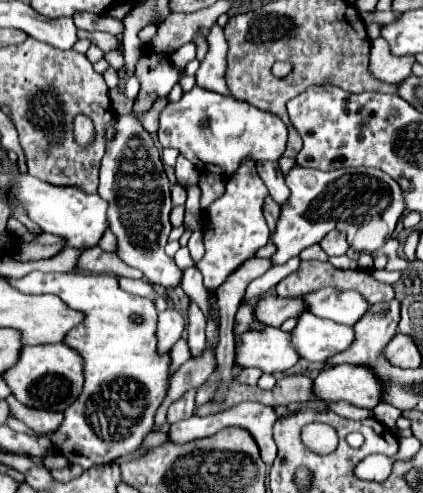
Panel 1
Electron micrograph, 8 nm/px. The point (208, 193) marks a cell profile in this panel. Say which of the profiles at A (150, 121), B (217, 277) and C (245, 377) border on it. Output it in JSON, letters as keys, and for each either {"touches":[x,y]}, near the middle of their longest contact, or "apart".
{"A":"apart","B":{"touches":[220,194]},"C":"apart"}

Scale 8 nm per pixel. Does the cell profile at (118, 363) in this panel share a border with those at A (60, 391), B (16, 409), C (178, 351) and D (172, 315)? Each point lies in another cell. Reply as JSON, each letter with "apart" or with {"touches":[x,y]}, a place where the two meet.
{"A":{"touches":[82,371]},"B":{"touches":[59,423]},"C":{"touches":[169,366]},"D":{"touches":[156,337]}}

